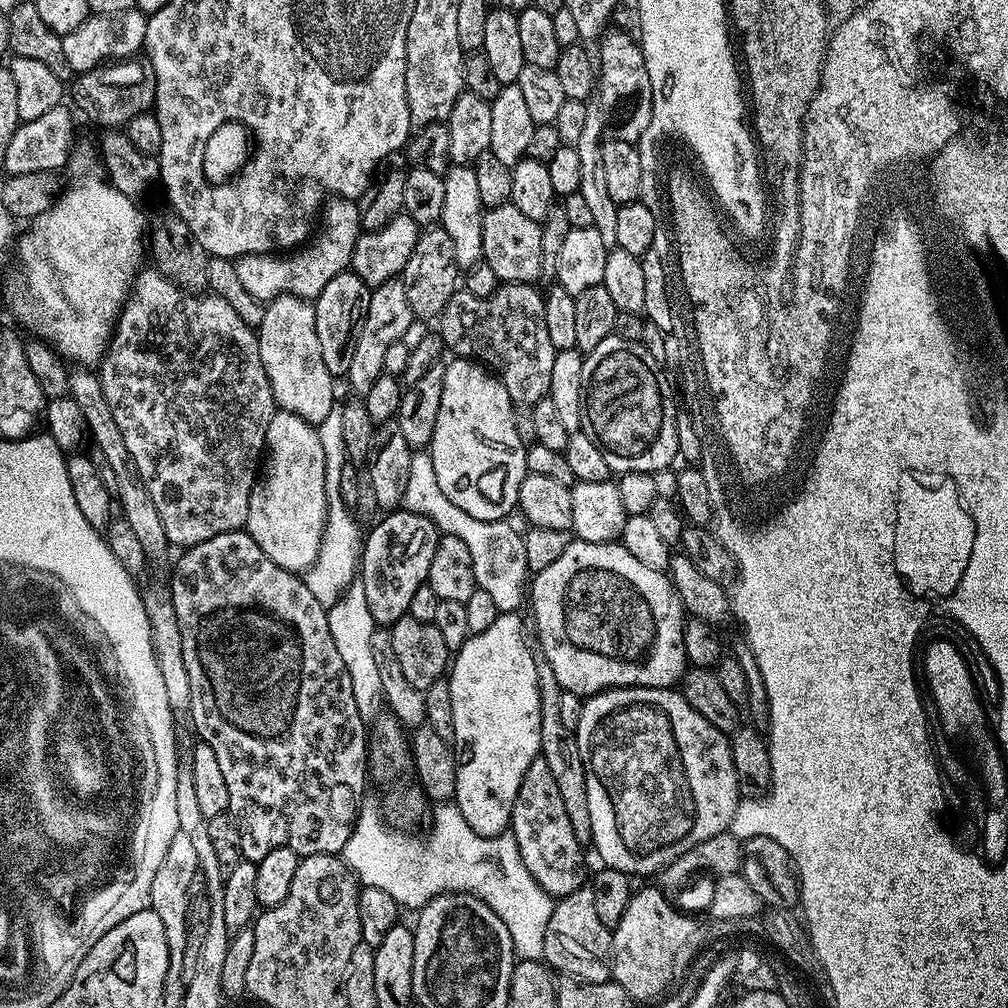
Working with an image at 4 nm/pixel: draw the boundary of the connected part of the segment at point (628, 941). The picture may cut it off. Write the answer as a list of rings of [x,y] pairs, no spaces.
[[[637,887],[630,898],[630,906],[626,906],[626,914],[622,914],[622,922],[611,929],[612,934],[612,959],[610,961],[610,976],[632,996],[633,1001],[652,1000],[663,997],[669,991],[668,983],[672,980],[672,963],[680,952],[680,947],[688,940],[692,932],[691,919],[659,887]]]

